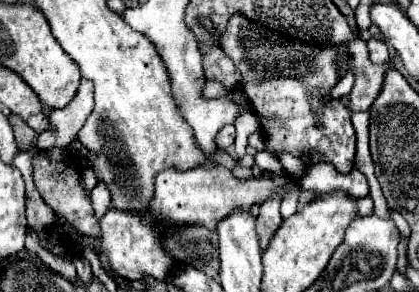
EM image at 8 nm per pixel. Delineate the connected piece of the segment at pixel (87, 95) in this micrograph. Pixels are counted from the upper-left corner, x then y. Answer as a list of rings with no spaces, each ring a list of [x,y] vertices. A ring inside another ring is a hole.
[[[82,79],[74,99],[66,105],[66,109],[62,107],[62,109],[50,113],[52,117],[48,117],[48,119],[52,119],[50,123],[54,129],[46,129],[38,137],[34,149],[50,149],[50,147],[66,149],[76,139],[76,133],[82,129],[84,121],[88,119],[88,115],[94,109],[92,93],[94,93],[92,83]]]

